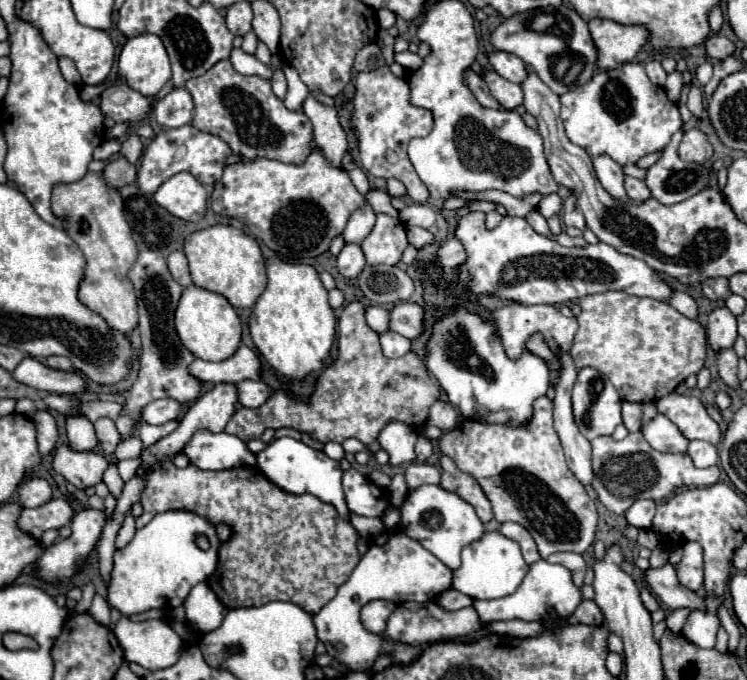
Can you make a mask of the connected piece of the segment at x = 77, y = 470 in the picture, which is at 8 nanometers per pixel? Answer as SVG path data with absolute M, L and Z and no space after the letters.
M59 444L53 450L53 470L79 490L101 482L107 464L109 462L101 454L95 454L91 450L77 452L67 444Z

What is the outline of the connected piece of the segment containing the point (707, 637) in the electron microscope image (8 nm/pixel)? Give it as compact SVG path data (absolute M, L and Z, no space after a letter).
M715 608L709 610L693 610L681 630L681 634L701 646L701 648L713 648L715 646L715 638L717 638L717 630L719 630L721 622L719 622L719 614Z

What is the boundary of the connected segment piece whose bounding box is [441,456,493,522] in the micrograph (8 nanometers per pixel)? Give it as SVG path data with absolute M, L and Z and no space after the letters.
M441 456L441 470L443 470L441 472L441 486L445 490L451 490L451 492L459 494L469 504L473 504L473 508L477 510L477 516L481 518L481 522L489 522L493 518L491 502L483 494L481 486L475 482L475 478L471 478L471 474L463 474L455 466L455 462L447 456Z

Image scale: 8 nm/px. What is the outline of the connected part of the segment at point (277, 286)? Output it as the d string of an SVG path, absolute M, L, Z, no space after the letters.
M271 258L265 262L265 266L269 284L255 302L253 312L249 316L251 336L263 360L269 362L279 376L301 380L309 372L319 372L323 368L323 362L329 356L335 338L335 314L327 302L327 290L323 288L317 270L311 264L289 264L281 258Z

